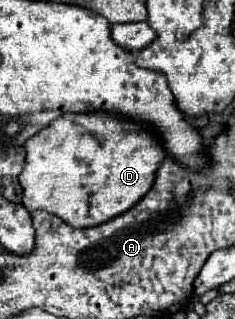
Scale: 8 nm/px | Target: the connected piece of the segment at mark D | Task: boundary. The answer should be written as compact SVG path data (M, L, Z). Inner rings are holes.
M69 113L59 115L49 127L29 139L25 145L25 167L19 175L23 187L23 205L29 211L49 211L73 227L101 225L137 205L153 185L157 167L165 159L161 143L153 131L141 131L137 123L125 123L115 115Z

